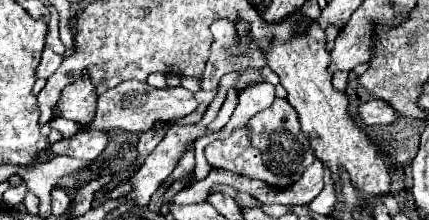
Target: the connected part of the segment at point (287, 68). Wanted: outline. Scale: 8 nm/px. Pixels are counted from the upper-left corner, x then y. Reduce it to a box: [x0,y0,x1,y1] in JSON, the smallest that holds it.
[264,22,390,198]

